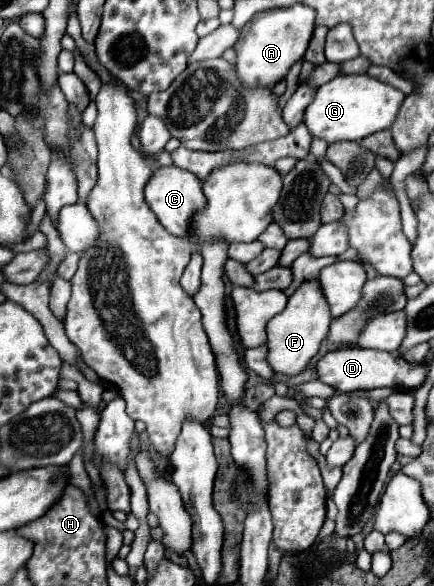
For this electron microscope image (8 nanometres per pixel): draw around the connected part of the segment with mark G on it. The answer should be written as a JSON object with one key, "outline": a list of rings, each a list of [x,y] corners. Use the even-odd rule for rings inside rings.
{"outline":[[[339,74],[331,82],[317,88],[315,100],[307,106],[303,122],[307,124],[311,136],[325,138],[329,144],[337,140],[363,140],[369,134],[387,130],[405,100],[405,94],[391,84],[379,82],[369,74]]]}

